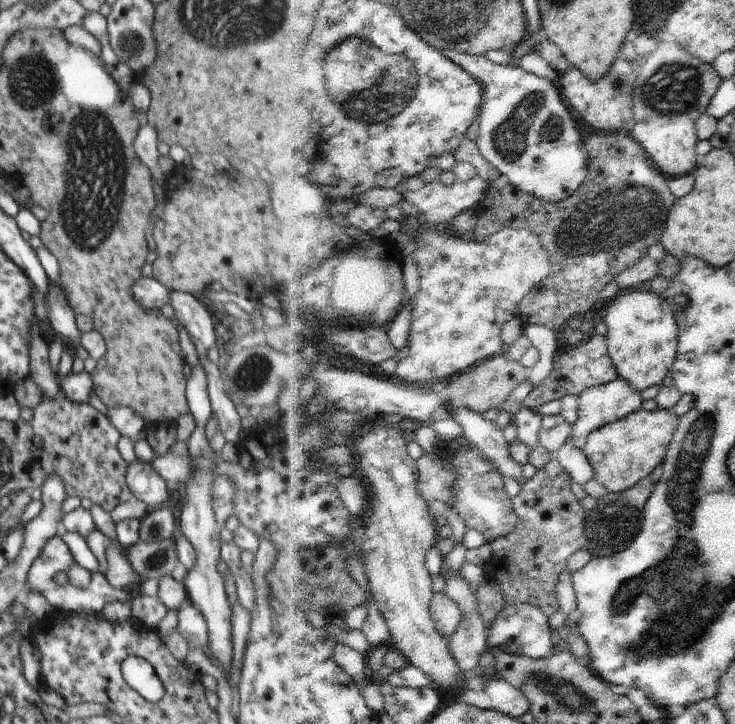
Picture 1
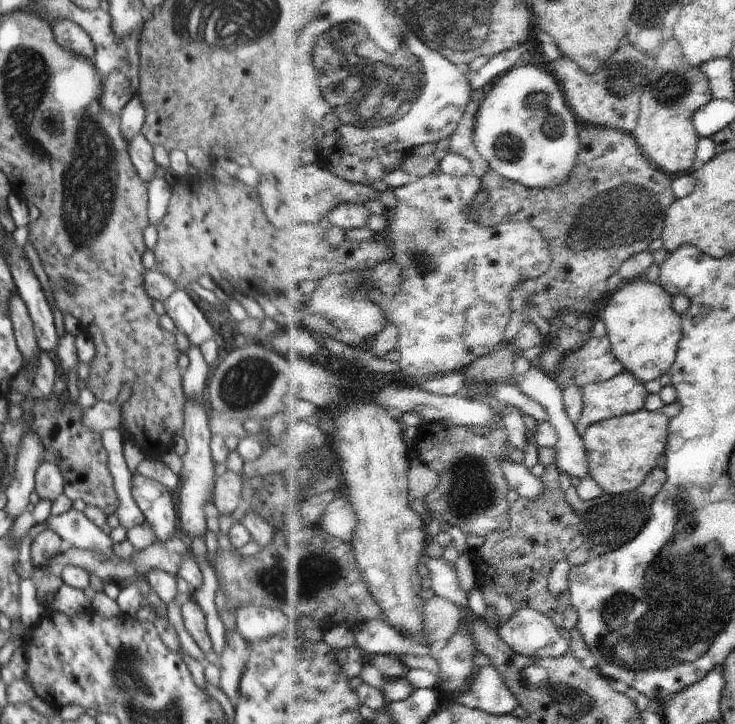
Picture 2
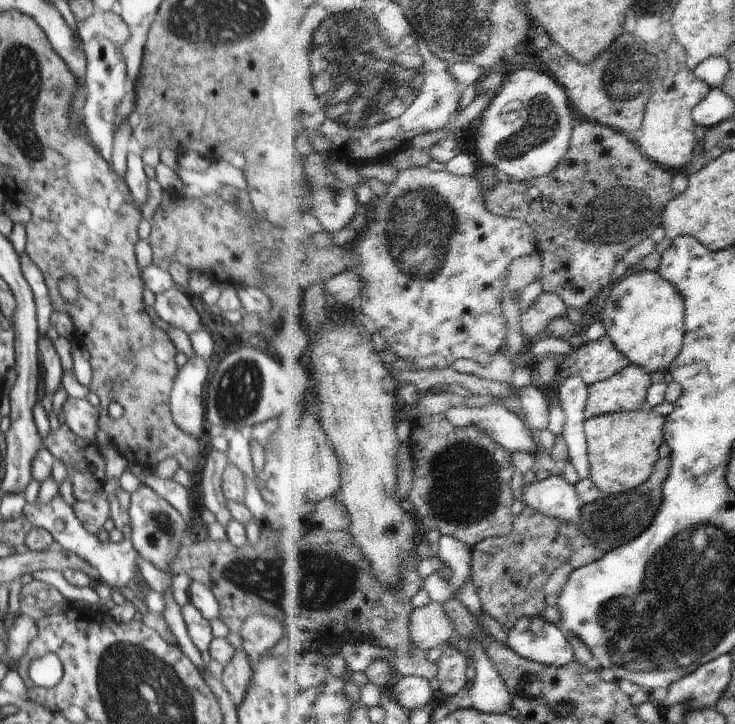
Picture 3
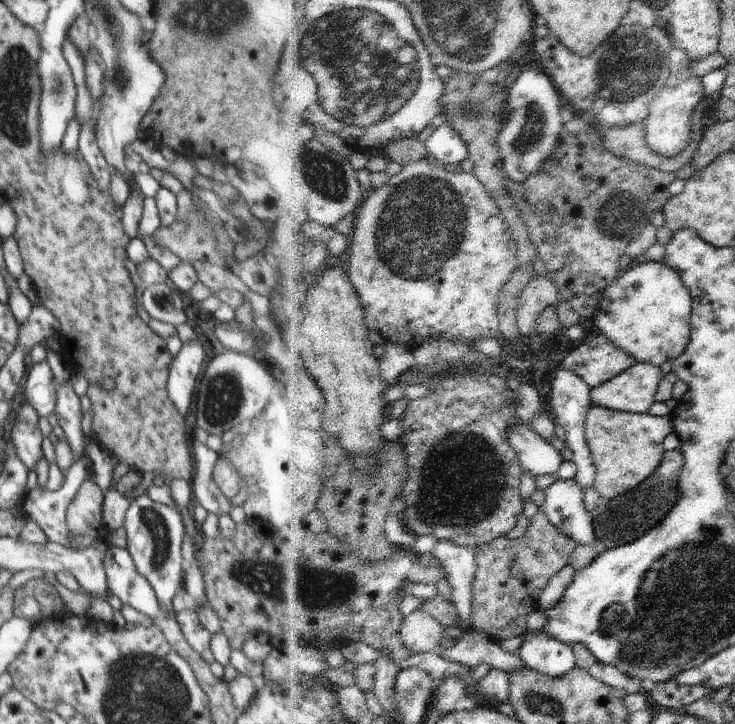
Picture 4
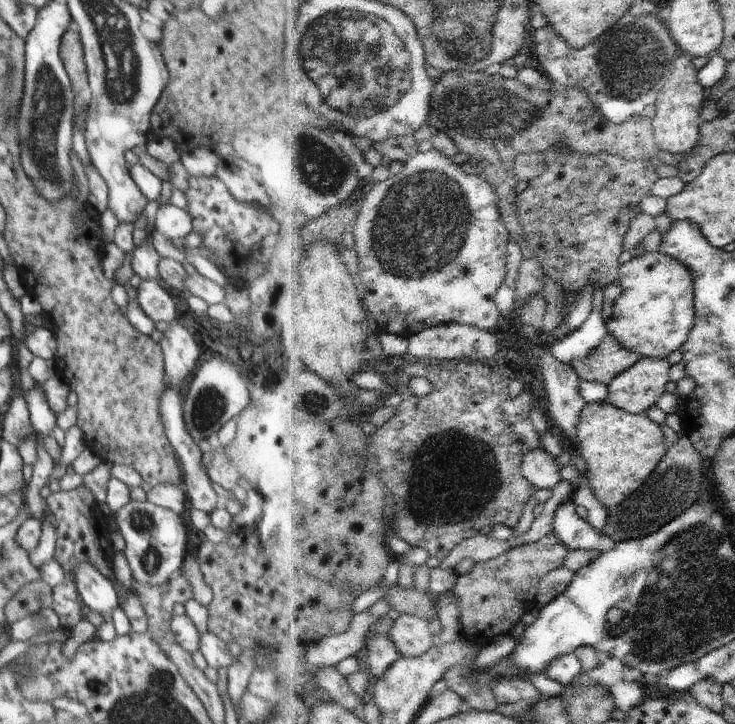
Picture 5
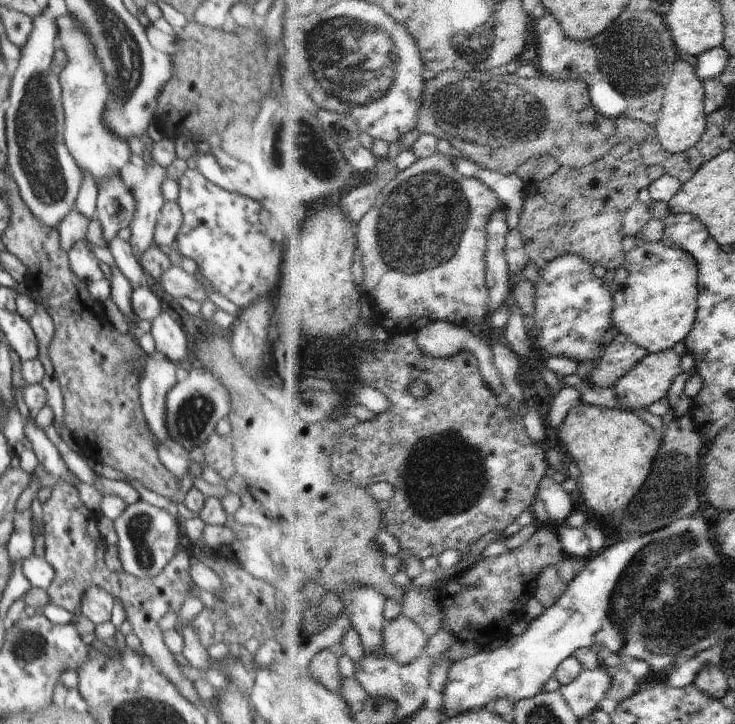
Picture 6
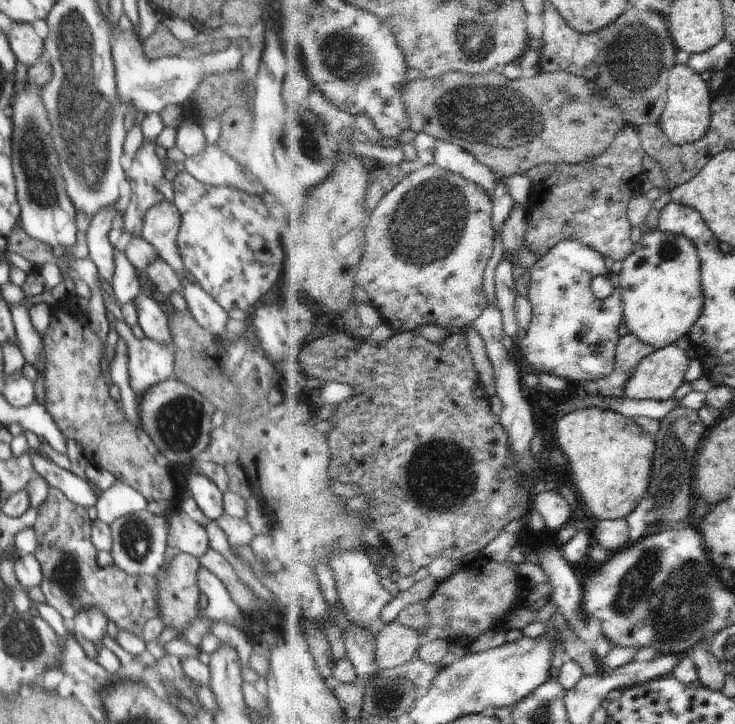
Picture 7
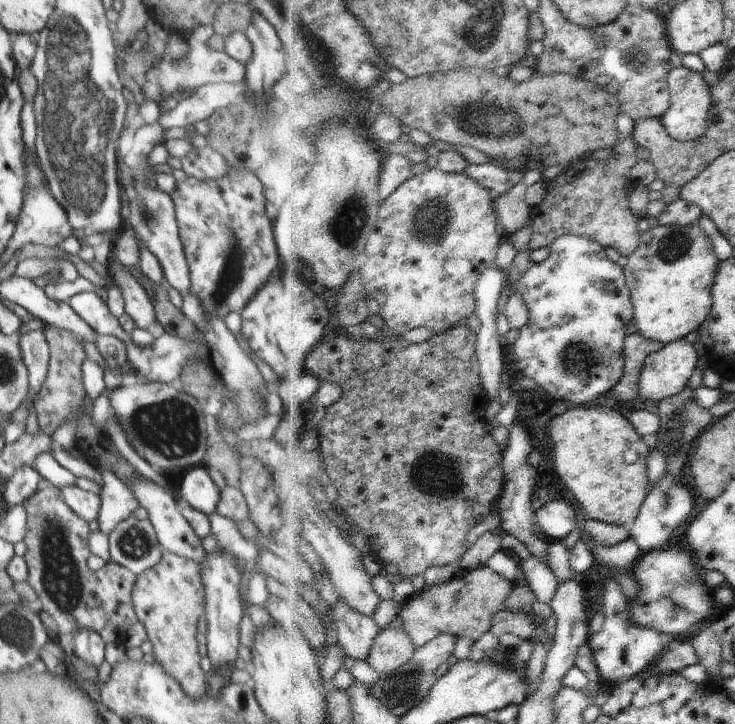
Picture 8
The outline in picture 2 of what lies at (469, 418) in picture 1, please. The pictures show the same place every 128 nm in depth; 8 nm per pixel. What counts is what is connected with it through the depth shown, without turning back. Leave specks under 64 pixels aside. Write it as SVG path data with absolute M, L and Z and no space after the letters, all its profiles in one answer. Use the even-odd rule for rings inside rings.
M511 459L501 462L509 478L512 489L516 489L520 496L528 499L541 499L545 491L545 482L541 477L532 474L526 463L516 463Z

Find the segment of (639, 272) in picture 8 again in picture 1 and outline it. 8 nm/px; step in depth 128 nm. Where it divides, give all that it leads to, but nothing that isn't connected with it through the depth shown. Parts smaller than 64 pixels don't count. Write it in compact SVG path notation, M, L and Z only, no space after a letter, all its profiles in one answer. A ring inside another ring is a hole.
M638 290L619 296L610 304L605 322L608 326L606 335L609 338L610 354L613 356L621 378L624 377L631 382L640 392L652 386L663 386L668 374L673 372L681 344L681 328L671 298L664 298L652 290L649 292Z

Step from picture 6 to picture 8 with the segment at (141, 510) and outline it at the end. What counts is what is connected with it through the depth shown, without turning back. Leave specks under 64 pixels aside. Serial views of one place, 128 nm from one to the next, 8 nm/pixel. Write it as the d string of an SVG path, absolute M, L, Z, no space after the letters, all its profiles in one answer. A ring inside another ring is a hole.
M128 515L108 535L110 562L138 576L162 559L164 550L158 543L151 522Z

